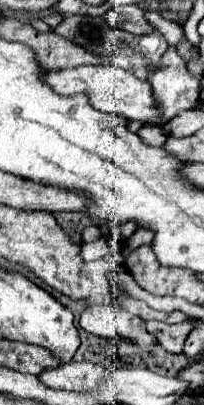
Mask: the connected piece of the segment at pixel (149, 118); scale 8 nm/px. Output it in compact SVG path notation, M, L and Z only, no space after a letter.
M103 64L103 66L79 66L79 68L65 68L65 70L51 70L43 74L43 80L61 96L85 94L89 102L93 104L93 108L97 110L117 112L125 116L127 120L141 120L147 124L157 124L159 120L159 108L153 100L151 84L137 80L131 72L125 72L119 66Z

